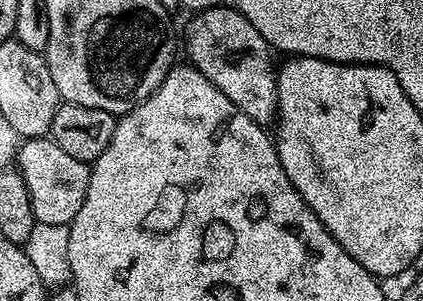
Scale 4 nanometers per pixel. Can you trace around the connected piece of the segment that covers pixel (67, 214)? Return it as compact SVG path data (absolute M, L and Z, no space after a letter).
M27 139L21 144L16 158L16 170L28 185L28 197L32 201L32 213L37 222L51 225L66 225L80 213L84 197L88 193L91 164L76 161L69 153L64 153L53 139Z

